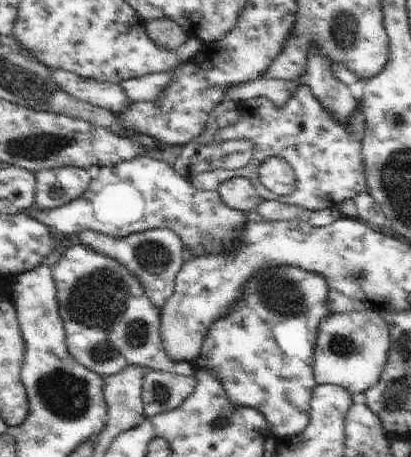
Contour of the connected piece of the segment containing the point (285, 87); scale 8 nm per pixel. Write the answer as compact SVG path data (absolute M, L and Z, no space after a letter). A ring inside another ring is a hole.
M269 78L255 80L229 88L226 92L226 99L236 102L238 106L244 101L265 98L275 105L284 106L301 86L302 79L282 80Z

